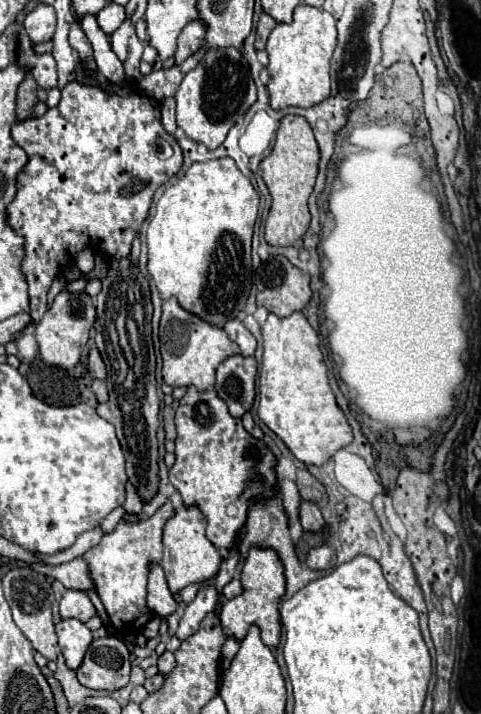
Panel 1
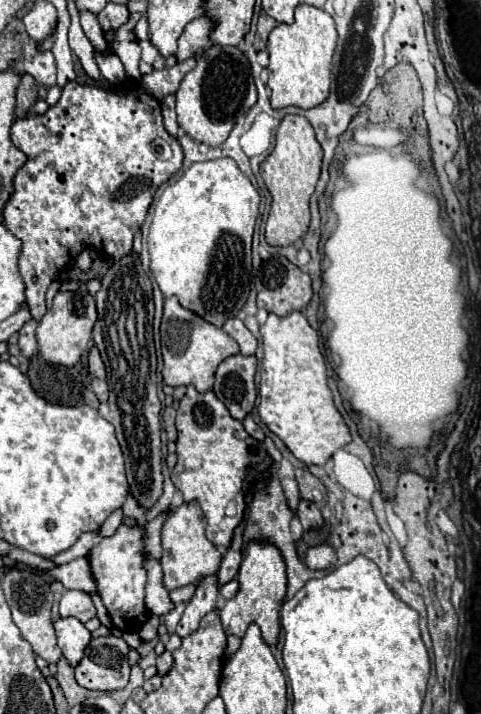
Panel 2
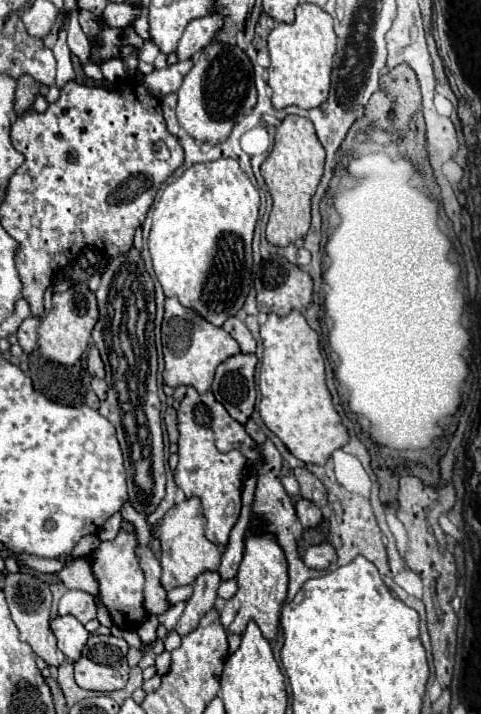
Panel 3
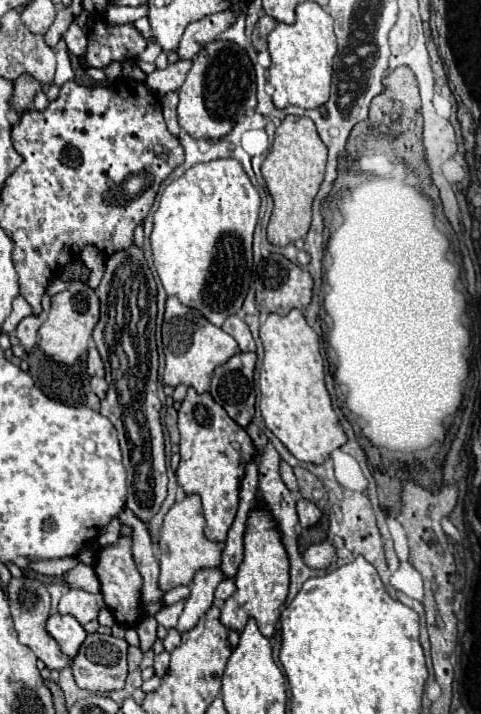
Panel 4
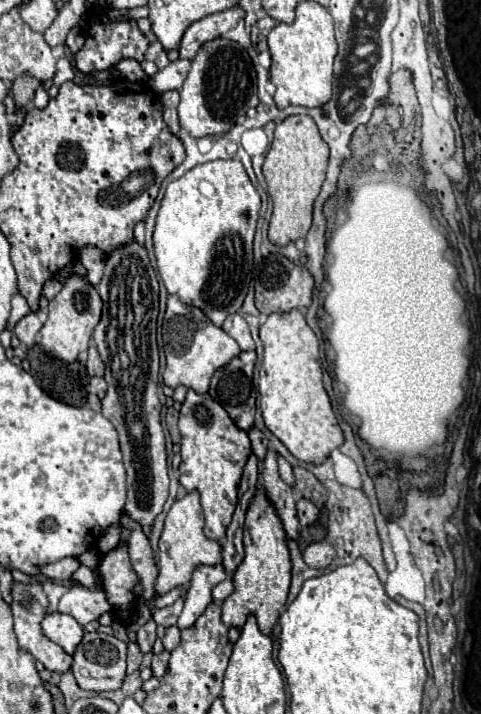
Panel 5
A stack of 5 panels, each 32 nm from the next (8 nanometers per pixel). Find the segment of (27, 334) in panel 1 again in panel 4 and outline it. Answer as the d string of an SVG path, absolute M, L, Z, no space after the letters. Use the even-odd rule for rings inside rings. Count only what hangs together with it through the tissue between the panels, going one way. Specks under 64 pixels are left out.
M28 316L24 318L18 328L16 328L16 336L20 340L20 346L28 352L36 346L38 342L38 328L40 328L40 320L36 316Z

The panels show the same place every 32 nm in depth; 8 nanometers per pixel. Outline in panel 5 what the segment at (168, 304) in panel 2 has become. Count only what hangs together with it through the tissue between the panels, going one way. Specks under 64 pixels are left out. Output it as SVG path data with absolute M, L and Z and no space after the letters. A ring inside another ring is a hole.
M168 296L162 338L164 338L164 354L166 354L166 370L162 374L164 384L172 388L184 384L186 388L192 388L198 394L208 392L210 378L216 372L216 368L228 364L232 356L240 354L240 348L234 338L230 338L222 328L214 326L204 316L202 310L182 304L178 296Z

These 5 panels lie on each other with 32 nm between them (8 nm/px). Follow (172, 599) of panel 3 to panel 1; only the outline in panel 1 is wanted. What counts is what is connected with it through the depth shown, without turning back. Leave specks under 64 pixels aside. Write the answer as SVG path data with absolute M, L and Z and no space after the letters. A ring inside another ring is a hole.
M201 583L190 584L180 592L173 593L173 596L177 602L190 603L194 600L200 587Z

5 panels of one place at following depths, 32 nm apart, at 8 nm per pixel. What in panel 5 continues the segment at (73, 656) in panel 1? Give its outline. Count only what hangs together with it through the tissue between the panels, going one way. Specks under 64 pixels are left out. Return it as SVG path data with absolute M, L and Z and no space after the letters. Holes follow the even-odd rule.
M48 614L42 622L42 630L44 634L54 640L58 646L62 646L62 650L66 654L74 654L76 646L82 642L84 638L84 628L68 614Z

